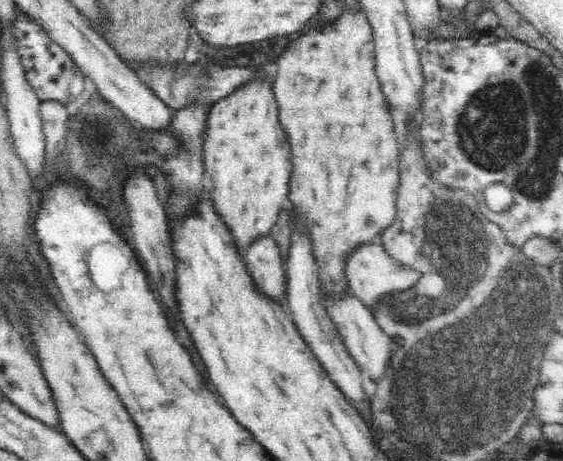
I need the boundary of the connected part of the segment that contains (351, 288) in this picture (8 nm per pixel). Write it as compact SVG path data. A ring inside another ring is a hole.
M379 240L356 247L344 261L344 275L348 278L348 292L355 295L368 308L376 305L380 295L392 294L392 291L401 293L408 287L414 287L420 279L420 272L410 266L398 264L390 258Z

